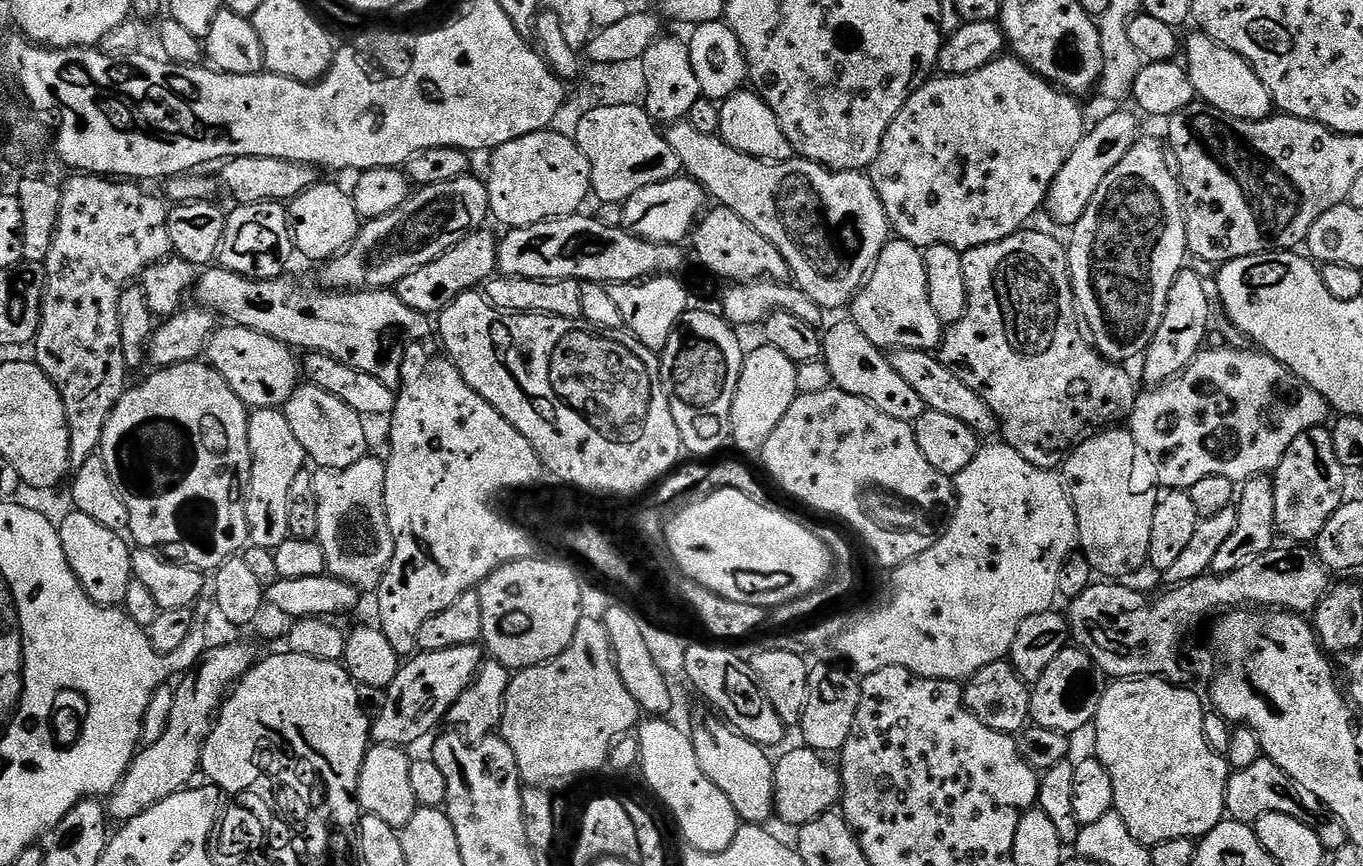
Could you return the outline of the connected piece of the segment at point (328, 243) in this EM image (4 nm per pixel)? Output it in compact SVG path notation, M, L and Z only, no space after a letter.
M321 182L310 186L302 194L295 196L287 205L288 223L292 226L292 243L295 251L308 260L327 262L339 256L345 248L351 248L359 234L362 221L354 206L351 195L336 184Z

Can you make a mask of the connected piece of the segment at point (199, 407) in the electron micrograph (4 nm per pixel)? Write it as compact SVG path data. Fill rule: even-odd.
M207 362L175 364L169 368L156 368L141 384L134 384L125 387L124 393L118 398L118 402L110 414L110 418L106 418L98 453L106 462L106 470L110 470L110 478L114 478L114 486L118 486L118 494L122 494L122 502L126 502L127 531L132 532L133 537L131 536L131 539L133 541L136 539L135 543L141 548L163 550L169 557L190 564L194 568L215 570L219 568L222 562L226 562L232 556L237 555L249 543L248 519L244 509L246 485L252 469L250 446L248 445L249 409L237 398L234 390L230 390L228 383L214 371L212 365Z

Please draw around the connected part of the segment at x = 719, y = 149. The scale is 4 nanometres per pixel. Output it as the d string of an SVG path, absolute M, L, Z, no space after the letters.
M687 119L677 120L663 129L664 141L678 154L681 169L697 180L717 205L734 210L742 222L750 222L786 258L795 287L805 292L822 310L851 305L852 297L867 277L877 252L890 239L890 225L871 179L863 171L833 172L813 160L793 158L773 162L747 156L734 150L719 135L698 134Z

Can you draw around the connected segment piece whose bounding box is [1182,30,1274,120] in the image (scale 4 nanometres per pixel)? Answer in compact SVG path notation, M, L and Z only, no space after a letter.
M1199 30L1193 33L1185 44L1183 41L1182 60L1197 97L1203 103L1222 110L1222 114L1230 114L1239 120L1266 120L1273 115L1272 95L1266 90L1254 69L1238 54L1234 54L1234 50L1217 44Z

